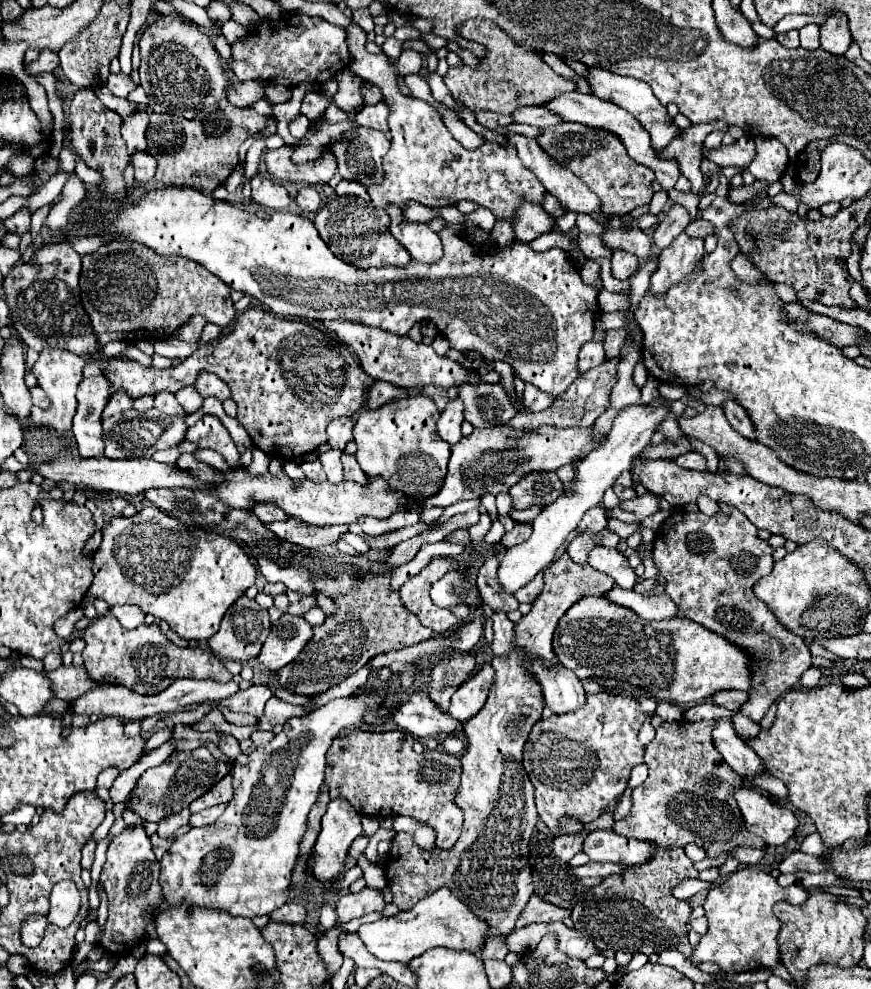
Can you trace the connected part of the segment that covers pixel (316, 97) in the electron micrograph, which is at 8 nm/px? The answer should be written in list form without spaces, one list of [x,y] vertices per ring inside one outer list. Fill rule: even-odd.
[[[312,91],[312,93],[308,93],[306,97],[304,97],[304,103],[302,103],[302,113],[308,117],[308,119],[316,119],[316,117],[320,117],[322,113],[324,113],[324,109],[328,107],[330,103],[328,103],[328,99],[322,95],[322,93],[318,93],[318,91]]]

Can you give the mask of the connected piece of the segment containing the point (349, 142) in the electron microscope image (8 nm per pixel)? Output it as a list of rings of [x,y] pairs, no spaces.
[[[352,127],[330,147],[338,159],[338,171],[344,179],[358,181],[364,187],[380,183],[384,175],[382,157],[390,147],[390,141],[382,131]]]

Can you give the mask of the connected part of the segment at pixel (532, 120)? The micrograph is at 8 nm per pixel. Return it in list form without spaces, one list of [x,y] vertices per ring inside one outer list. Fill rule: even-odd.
[[[520,107],[516,109],[512,115],[514,123],[520,123],[520,125],[532,125],[532,127],[540,127],[540,129],[546,129],[546,127],[552,127],[552,125],[558,125],[562,119],[558,115],[552,115],[546,107]]]

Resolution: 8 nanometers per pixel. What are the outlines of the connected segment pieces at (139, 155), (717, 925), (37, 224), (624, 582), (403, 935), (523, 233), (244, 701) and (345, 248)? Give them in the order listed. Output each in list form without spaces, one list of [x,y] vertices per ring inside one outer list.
[[[136,151],[130,161],[132,161],[134,169],[136,169],[136,181],[138,181],[138,183],[148,183],[148,181],[154,177],[156,159],[154,159],[150,153]]]
[[[744,867],[732,873],[724,883],[714,885],[708,891],[704,901],[706,919],[710,929],[704,937],[700,937],[698,945],[692,953],[692,965],[698,967],[700,963],[716,963],[728,973],[742,973],[762,967],[774,967],[780,963],[778,959],[778,931],[780,921],[772,913],[772,907],[778,901],[788,901],[790,905],[800,905],[802,899],[808,899],[808,893],[802,885],[794,883],[790,887],[780,887],[776,877],[760,867]]]
[[[47,205],[45,207],[41,207],[32,214],[30,229],[32,238],[35,238],[37,236],[38,232],[40,231],[42,225],[45,222],[46,216],[48,215],[50,209],[51,206]]]
[[[594,547],[594,551],[588,555],[588,563],[610,575],[616,585],[620,585],[622,589],[634,589],[638,583],[638,575],[634,573],[634,569],[628,565],[628,559],[618,551],[618,549],[608,549],[608,547]]]
[[[440,887],[438,891],[420,899],[408,911],[400,911],[388,919],[382,917],[378,921],[360,925],[356,935],[362,939],[362,943],[372,955],[384,961],[410,963],[414,957],[434,947],[448,947],[448,949],[476,953],[482,941],[486,939],[486,927],[488,925],[482,919],[476,919],[476,915],[448,887]]]
[[[522,199],[514,211],[512,227],[514,227],[516,239],[520,239],[520,241],[532,241],[540,233],[550,231],[552,225],[554,225],[554,219],[542,209],[540,203]]]
[[[252,685],[248,689],[240,689],[236,693],[236,703],[232,705],[230,701],[232,699],[224,699],[220,703],[220,707],[226,707],[226,709],[234,709],[238,713],[248,713],[248,715],[254,715],[256,719],[260,719],[264,715],[264,705],[266,701],[272,697],[272,691],[264,685]]]
[[[360,197],[330,199],[320,207],[314,219],[320,237],[342,261],[360,269],[380,265],[406,267],[412,261],[412,257],[408,255],[408,251],[404,251],[404,247],[400,247],[400,243],[396,243],[396,239],[392,239],[388,223],[390,219],[388,215],[384,215],[384,209],[378,209],[370,201],[364,201]]]

